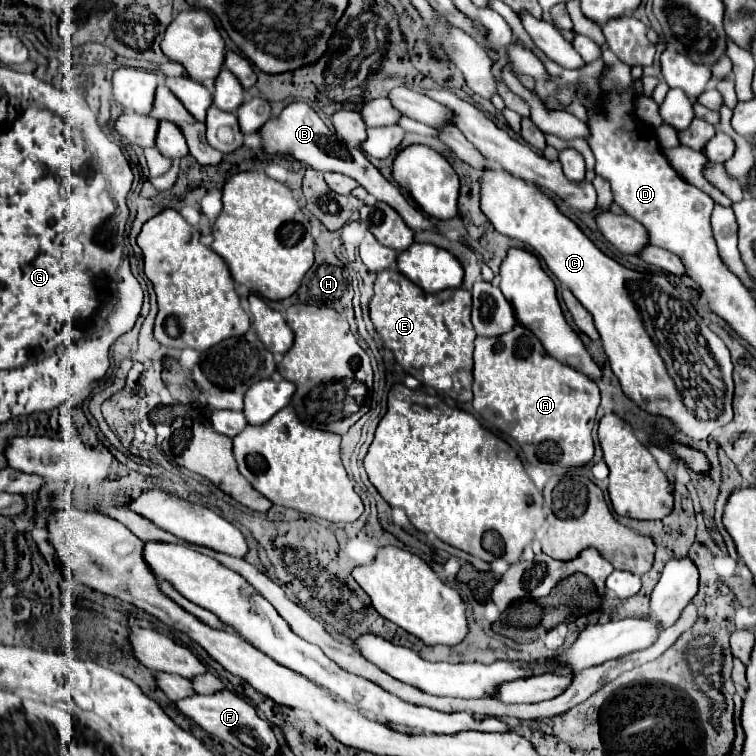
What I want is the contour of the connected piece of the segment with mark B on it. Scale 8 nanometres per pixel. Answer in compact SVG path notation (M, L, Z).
M292 102L288 104L278 118L270 118L260 130L262 136L262 150L266 154L288 154L316 170L322 172L338 172L338 174L346 174L350 178L354 178L362 188L366 188L374 198L378 198L380 202L386 202L388 206L392 206L402 220L414 230L414 232L422 232L422 230L436 230L436 226L418 210L414 208L404 196L402 192L390 184L378 170L376 166L364 156L364 152L356 146L356 144L346 144L344 140L340 140L334 132L328 130L328 126L320 120L320 116L304 102Z

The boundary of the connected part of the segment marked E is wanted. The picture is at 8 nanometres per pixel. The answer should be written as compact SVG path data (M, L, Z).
M384 270L378 274L376 284L374 284L374 296L370 300L370 320L374 322L376 332L384 340L384 346L392 350L396 362L410 376L454 398L456 402L472 400L473 351L476 332L470 322L470 310L472 310L472 296L468 290L452 288L452 290L442 290L436 294L426 294L422 288L418 288L398 270Z

